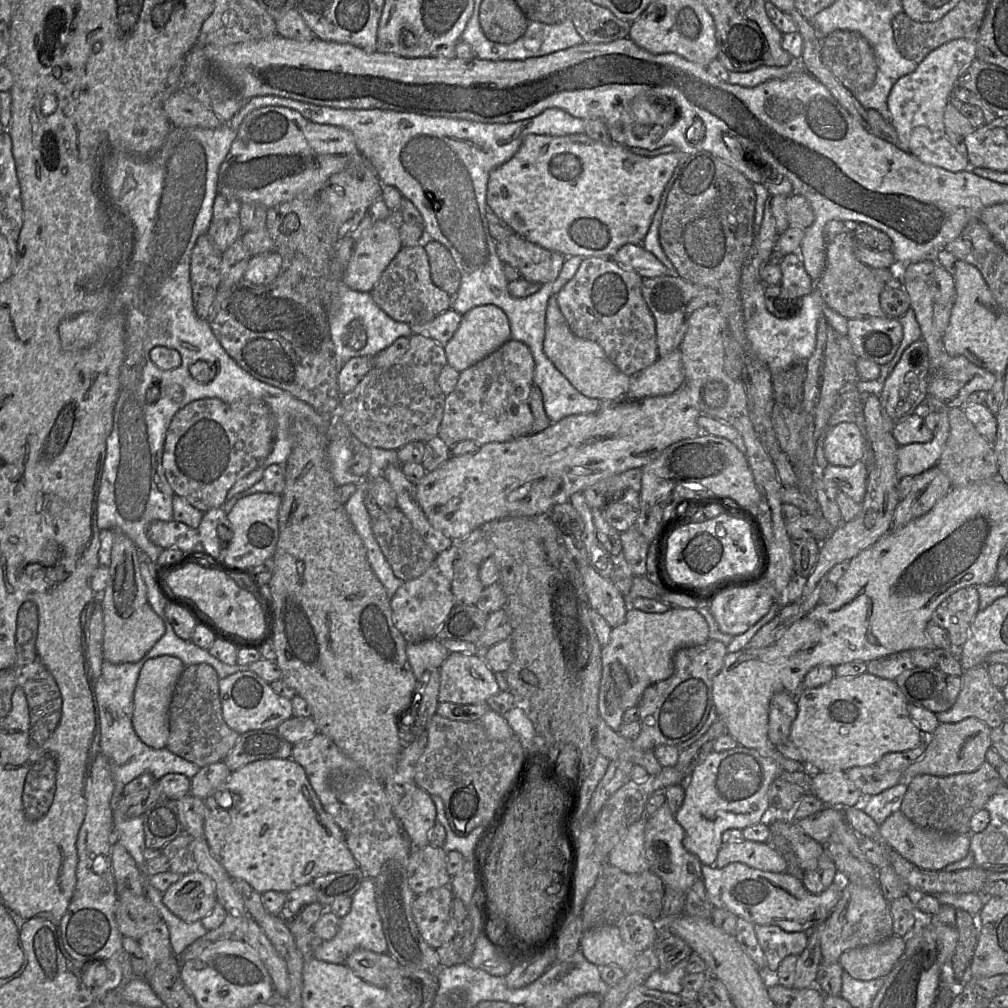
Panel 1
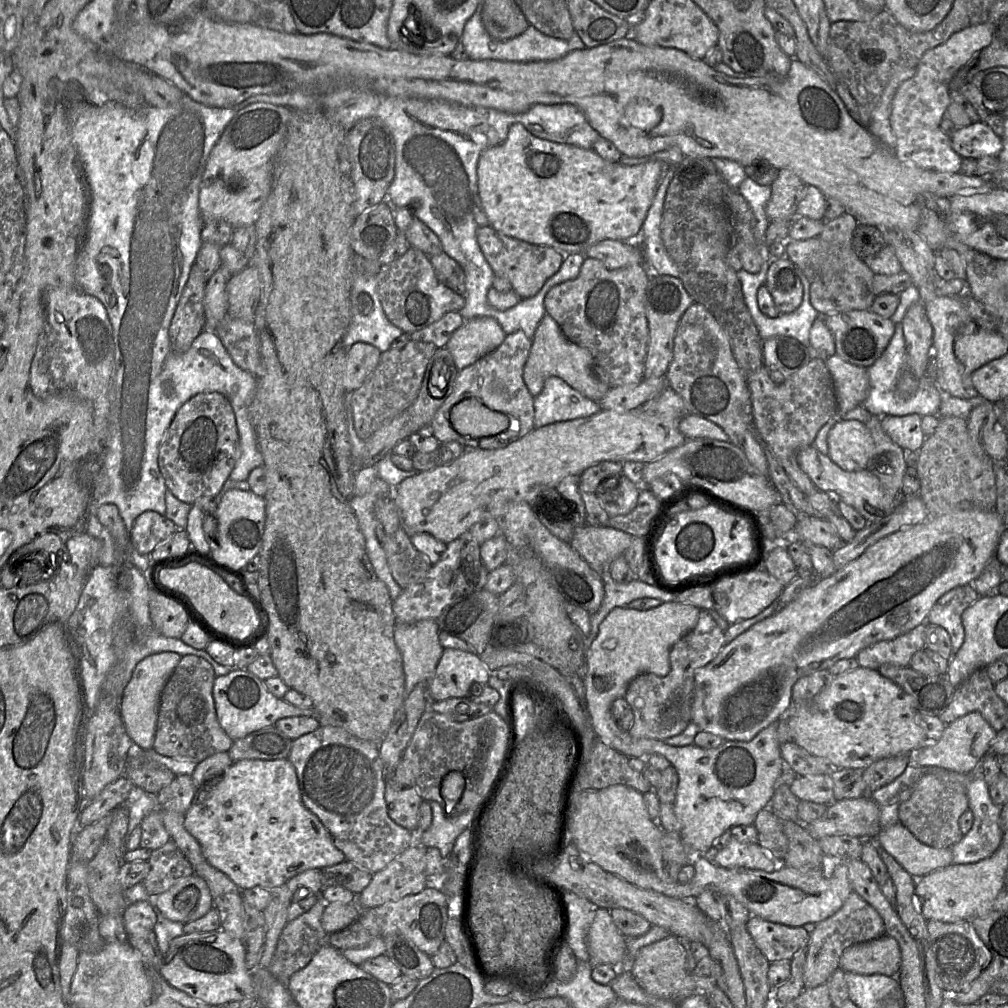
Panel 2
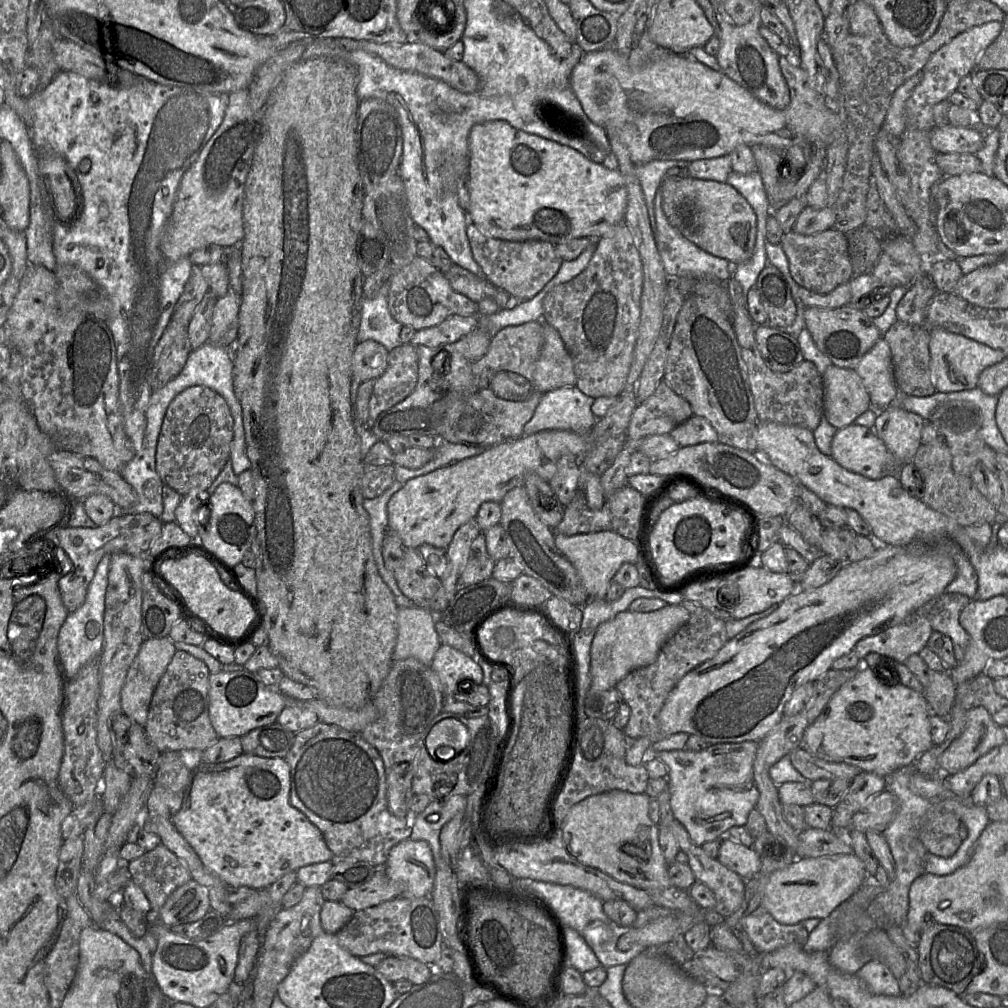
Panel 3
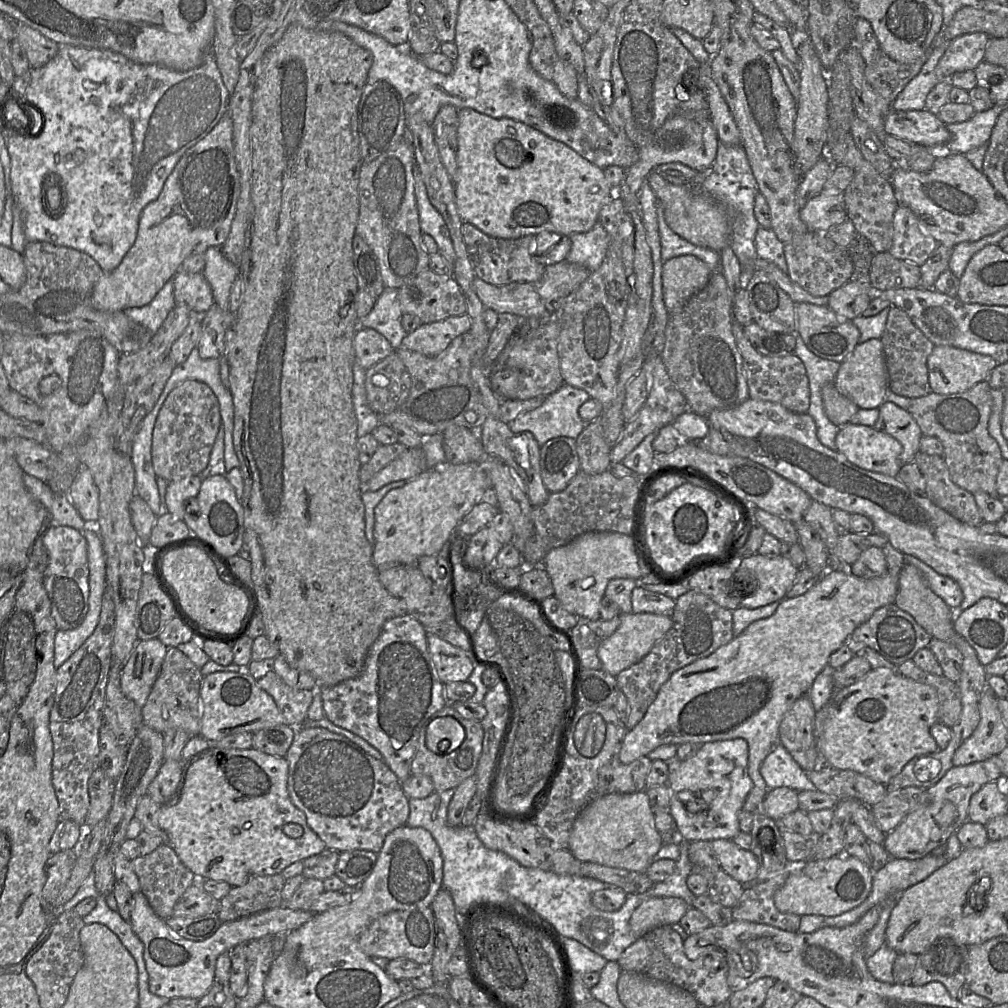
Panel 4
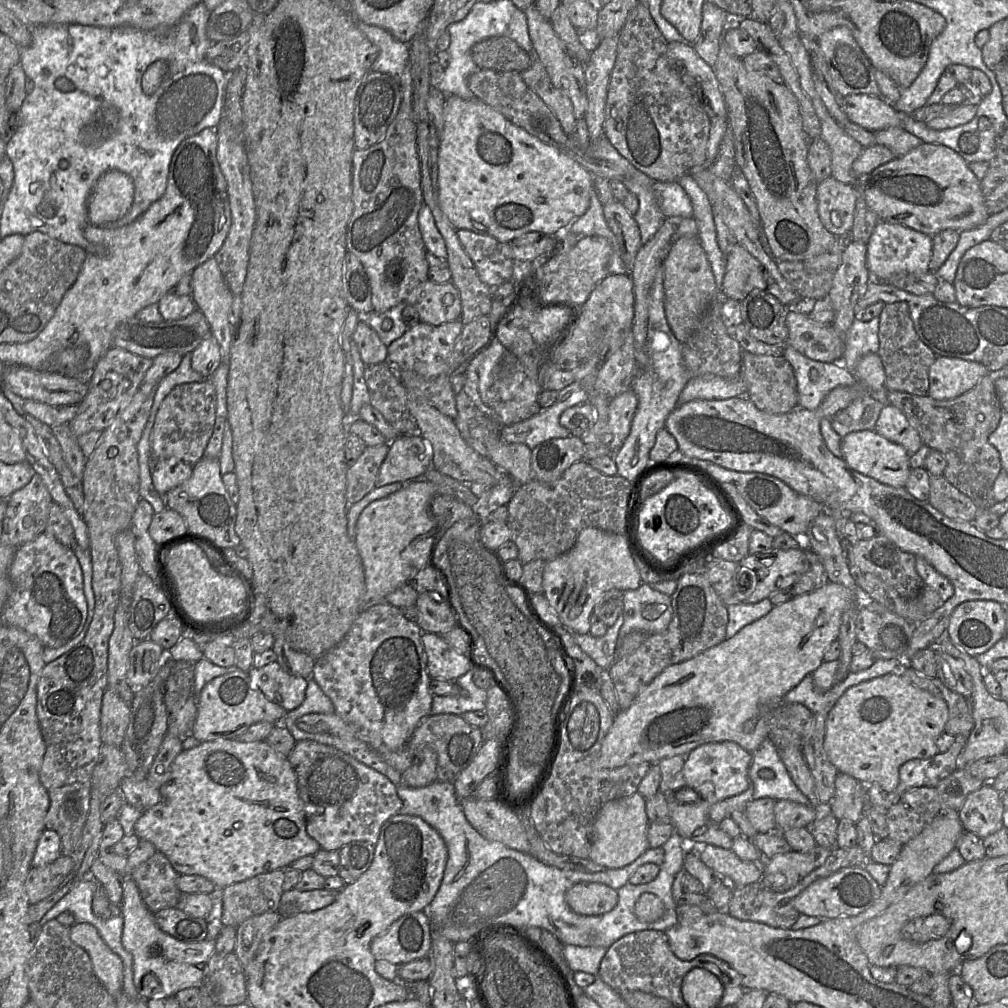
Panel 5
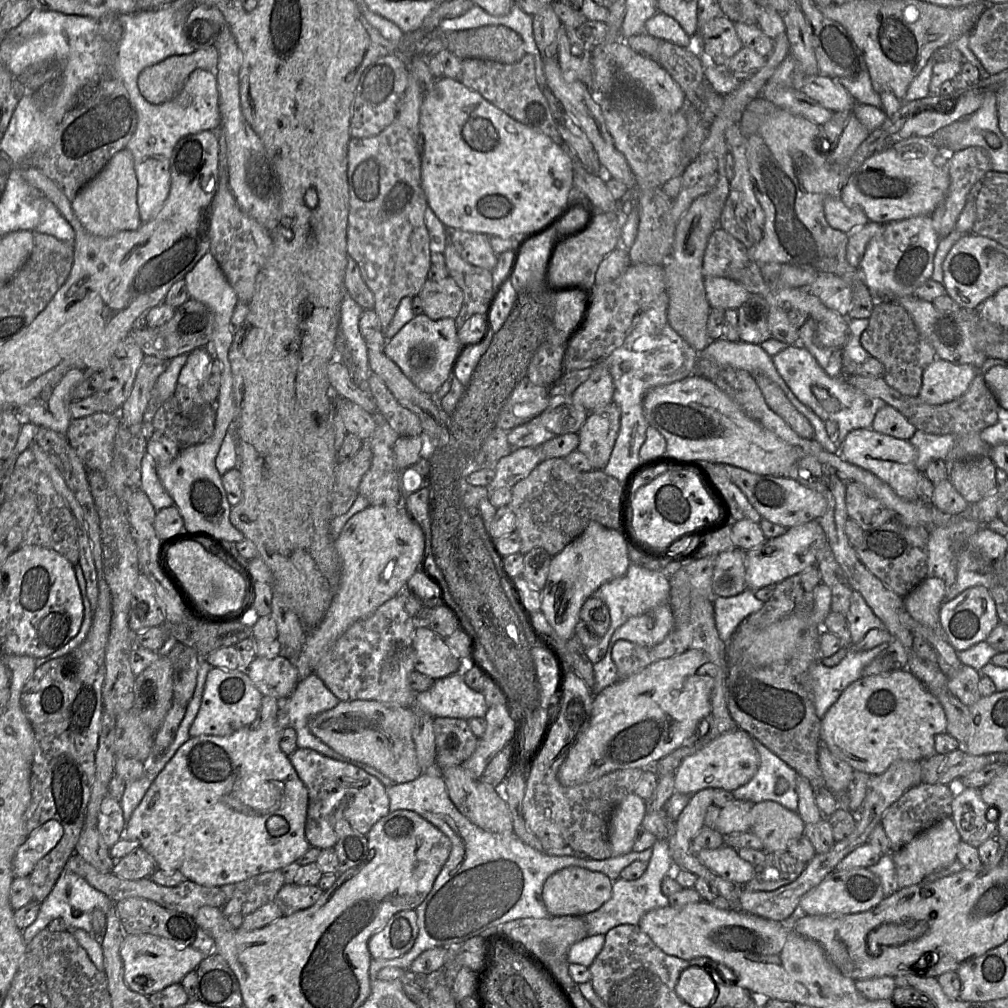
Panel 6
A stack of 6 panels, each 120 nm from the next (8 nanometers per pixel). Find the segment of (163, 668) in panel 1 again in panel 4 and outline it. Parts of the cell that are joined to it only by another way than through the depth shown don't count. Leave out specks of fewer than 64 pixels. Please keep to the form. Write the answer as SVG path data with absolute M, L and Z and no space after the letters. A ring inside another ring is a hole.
M158 638L138 641L121 670L122 692L140 708L159 675L167 649Z

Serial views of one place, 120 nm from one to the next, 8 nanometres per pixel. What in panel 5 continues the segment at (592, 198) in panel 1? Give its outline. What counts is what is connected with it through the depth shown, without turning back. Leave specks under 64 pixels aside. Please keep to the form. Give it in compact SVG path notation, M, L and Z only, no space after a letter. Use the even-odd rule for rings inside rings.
M446 96L443 116L437 160L438 199L456 230L471 230L501 242L511 242L529 232L563 238L569 225L587 211L594 188L593 175L558 148L515 125L477 97Z

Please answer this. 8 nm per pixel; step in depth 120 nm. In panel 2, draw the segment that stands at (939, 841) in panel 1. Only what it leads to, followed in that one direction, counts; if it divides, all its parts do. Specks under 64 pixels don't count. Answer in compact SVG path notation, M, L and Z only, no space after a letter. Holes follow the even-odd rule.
M901 822L881 829L877 839L915 880L952 864L951 848L936 849L921 843Z

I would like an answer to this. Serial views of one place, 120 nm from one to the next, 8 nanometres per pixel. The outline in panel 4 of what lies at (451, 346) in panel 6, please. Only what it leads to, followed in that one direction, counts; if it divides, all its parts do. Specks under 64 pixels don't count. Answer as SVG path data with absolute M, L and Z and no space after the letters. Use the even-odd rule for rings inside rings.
M465 313L444 320L421 324L402 340L401 347L426 356L436 356L460 334L470 331L471 319Z

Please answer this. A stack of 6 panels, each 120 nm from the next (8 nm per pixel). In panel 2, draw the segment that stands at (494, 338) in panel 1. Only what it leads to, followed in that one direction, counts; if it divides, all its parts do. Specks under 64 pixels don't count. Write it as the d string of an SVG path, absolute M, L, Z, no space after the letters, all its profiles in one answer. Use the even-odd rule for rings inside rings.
M477 317L466 320L453 333L445 347L451 353L457 369L461 371L497 349L506 335L494 318Z

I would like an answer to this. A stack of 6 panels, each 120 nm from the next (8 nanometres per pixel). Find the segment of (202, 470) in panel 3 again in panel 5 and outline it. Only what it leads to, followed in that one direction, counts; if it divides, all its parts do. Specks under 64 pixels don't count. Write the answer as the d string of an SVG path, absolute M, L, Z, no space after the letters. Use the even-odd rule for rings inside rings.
M211 378L176 386L162 402L151 437L151 454L157 460L178 459L191 465L199 462L211 438L216 421L217 397Z

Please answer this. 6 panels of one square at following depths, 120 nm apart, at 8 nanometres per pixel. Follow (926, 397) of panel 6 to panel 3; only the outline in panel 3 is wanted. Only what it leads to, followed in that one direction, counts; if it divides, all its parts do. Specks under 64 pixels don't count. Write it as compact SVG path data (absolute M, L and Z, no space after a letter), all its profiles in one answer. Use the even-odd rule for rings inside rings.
M938 327L930 328L929 349L931 380L935 389L943 393L976 388L980 373L1006 357L1002 350Z

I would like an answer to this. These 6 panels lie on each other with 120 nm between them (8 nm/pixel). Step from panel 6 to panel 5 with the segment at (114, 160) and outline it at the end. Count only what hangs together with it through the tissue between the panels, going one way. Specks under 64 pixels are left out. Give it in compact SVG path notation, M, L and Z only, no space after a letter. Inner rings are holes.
M119 170L105 172L95 183L88 199L89 223L105 226L122 218L134 199L132 178Z

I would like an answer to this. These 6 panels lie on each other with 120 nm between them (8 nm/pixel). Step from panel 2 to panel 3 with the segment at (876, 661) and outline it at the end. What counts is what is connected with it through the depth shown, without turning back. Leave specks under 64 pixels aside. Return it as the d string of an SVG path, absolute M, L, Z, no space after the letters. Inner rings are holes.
M912 613L899 624L862 638L856 643L854 651L861 661L868 653L874 652L899 663L905 663L911 655L919 653L927 645L932 632L933 629L927 616Z

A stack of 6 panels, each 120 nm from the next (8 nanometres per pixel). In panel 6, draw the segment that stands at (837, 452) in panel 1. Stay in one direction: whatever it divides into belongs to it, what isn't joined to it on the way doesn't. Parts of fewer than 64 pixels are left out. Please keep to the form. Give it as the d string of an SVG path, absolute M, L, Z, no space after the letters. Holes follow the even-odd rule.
M871 428L855 429L842 443L840 456L850 464L861 467L887 483L905 500L918 500L917 487L920 472L916 467L917 450L908 440L898 439Z

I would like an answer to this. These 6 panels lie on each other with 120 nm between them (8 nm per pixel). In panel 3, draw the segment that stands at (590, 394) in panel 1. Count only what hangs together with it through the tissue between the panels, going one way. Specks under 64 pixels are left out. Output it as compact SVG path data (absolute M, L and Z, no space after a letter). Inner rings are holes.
M543 323L544 342L533 372L537 389L542 393L576 385L573 360L558 331Z

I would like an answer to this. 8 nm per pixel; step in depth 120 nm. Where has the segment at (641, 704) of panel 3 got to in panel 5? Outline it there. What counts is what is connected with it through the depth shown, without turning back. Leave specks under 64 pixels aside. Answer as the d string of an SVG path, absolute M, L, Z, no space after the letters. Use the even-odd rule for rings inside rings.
M704 573L682 574L670 598L672 618L667 629L649 635L635 651L617 658L608 668L620 710L629 708L639 693L666 667L691 659L727 639L727 606L718 597Z

